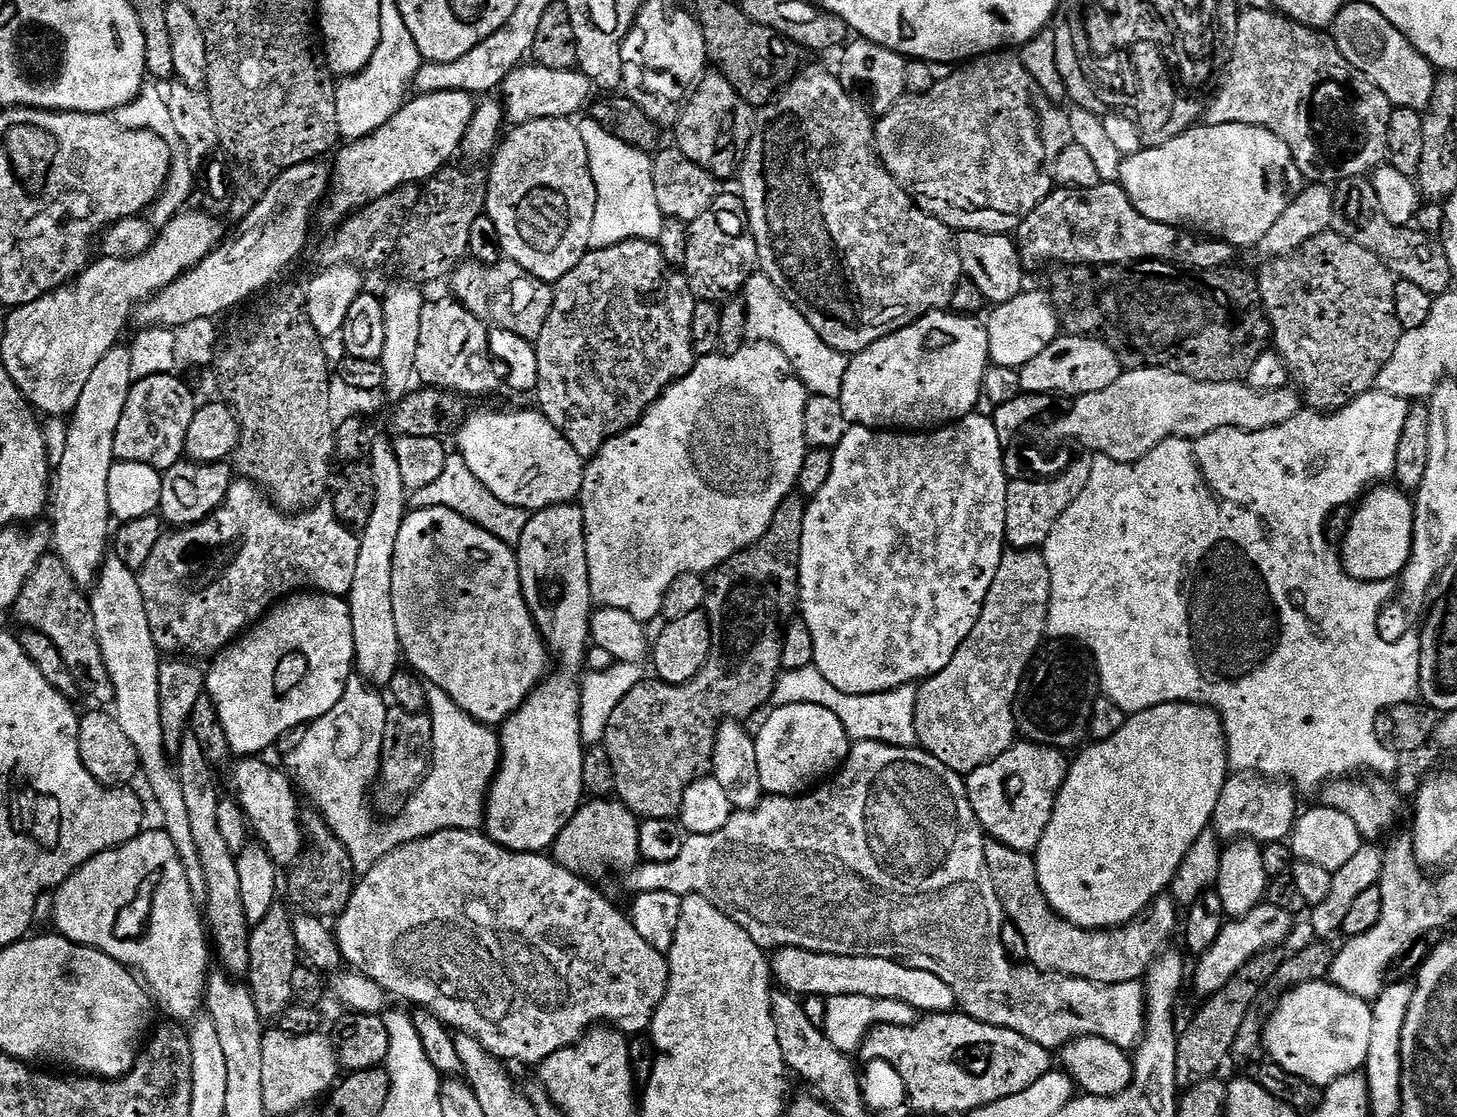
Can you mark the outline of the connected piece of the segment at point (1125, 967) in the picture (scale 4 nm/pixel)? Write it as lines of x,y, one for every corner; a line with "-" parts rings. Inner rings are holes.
989,839
984,846
986,866
1004,908
1005,917
1022,930
1026,938
1027,963
1042,972
1061,972
1095,984
1125,984
1147,977
1148,969
1165,951
1172,931
1178,928
1178,905
1171,895
1156,897
1143,916
1137,916
1120,928
1089,930
1074,926
1057,916
1040,889
1036,861
1027,852
1019,852
998,840

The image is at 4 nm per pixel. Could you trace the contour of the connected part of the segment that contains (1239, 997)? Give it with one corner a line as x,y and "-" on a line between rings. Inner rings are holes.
1237,978
1231,980
1222,990
1211,993
1208,1002
1201,1006
1196,1017
1188,1024
1188,1029
1179,1033
1176,1049
1176,1083
1180,1086
1193,1086
1211,1080
1223,1066
1224,1059
1233,1055
1236,1039
1253,1011
1252,1003
1260,996
1260,984
1256,980

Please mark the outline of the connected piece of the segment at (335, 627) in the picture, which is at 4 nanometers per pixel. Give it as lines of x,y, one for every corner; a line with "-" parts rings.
301,590
279,601
267,615
257,620
239,638
233,640
212,662
212,669
209,667
206,672
206,694
214,702
214,706
218,710
218,718
222,722
222,730
226,730
226,742
230,742
232,756
236,758
259,757
261,754
264,754
267,748
271,749
275,745
276,739
282,734
286,734
286,730
290,730
299,724
307,726
312,721
330,714
330,710
334,710
334,706
338,706
338,698
342,698
342,694
346,690
346,682
353,676
356,663
356,655
354,654
354,626
350,622
350,606
348,601
342,596
328,596
324,592

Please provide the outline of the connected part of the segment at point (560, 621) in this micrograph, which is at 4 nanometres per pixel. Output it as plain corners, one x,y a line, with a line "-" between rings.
579,503
559,504
544,508
540,512
533,512
529,515
526,522
526,530
522,530
522,538
518,547
515,549
516,561
520,567
520,589
524,595
526,606
536,623
536,629
540,632
540,637
548,645
549,653
560,655
560,665
555,665
554,671
541,680
537,688
522,702
522,706
516,712
513,712
507,720
504,721
499,729
500,738
500,769
492,779
492,786
488,789
488,801
484,804
484,822
483,831
495,844
500,844
511,852
538,852
547,853
551,849
552,843
562,834
562,830
574,818
574,814
579,810
581,804
585,803
586,793
582,782
582,764
586,751
586,745
580,737
580,686
582,683
582,673
585,671
585,652
590,647
590,621
594,611
592,595
590,594
590,578
588,577
588,563
586,562
586,538
584,537
584,515
580,509

